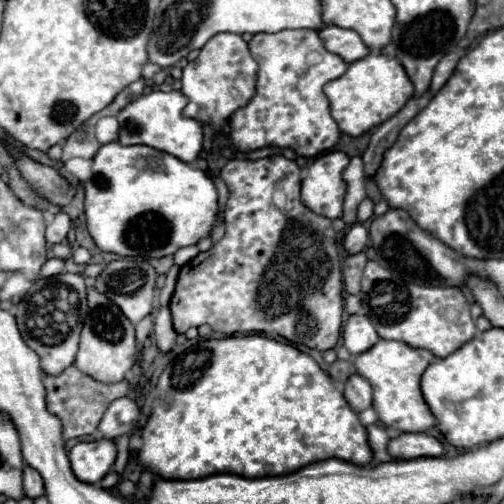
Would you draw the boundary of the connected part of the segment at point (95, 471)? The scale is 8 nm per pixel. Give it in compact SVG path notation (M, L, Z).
M95 440L95 442L79 442L69 452L71 470L77 480L85 484L97 484L105 474L111 472L117 450L113 440Z

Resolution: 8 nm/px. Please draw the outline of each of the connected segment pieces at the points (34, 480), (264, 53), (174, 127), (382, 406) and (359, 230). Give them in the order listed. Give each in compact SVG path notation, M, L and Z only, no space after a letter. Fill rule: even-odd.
M29 466L23 468L23 490L25 490L25 496L29 496L29 498L45 496L45 482L43 482L41 474Z
M283 30L275 34L255 34L249 42L251 56L259 64L257 94L251 102L231 116L231 142L241 152L253 152L259 148L291 148L299 156L311 158L331 150L339 140L339 128L329 112L329 100L323 94L323 86L347 72L347 62L325 50L317 30Z
M153 90L133 102L129 102L119 114L119 142L129 144L145 144L157 148L161 152L173 154L183 162L195 162L197 154L203 146L203 128L197 120L185 118L183 108L187 106L187 98L179 90Z
M379 340L367 352L355 356L355 372L363 376L373 388L373 410L385 426L397 428L399 432L425 432L435 426L435 418L423 400L419 380L435 356L427 350L411 348L403 342Z
M353 224L343 240L343 248L347 250L347 254L359 254L367 244L367 228L363 224Z

